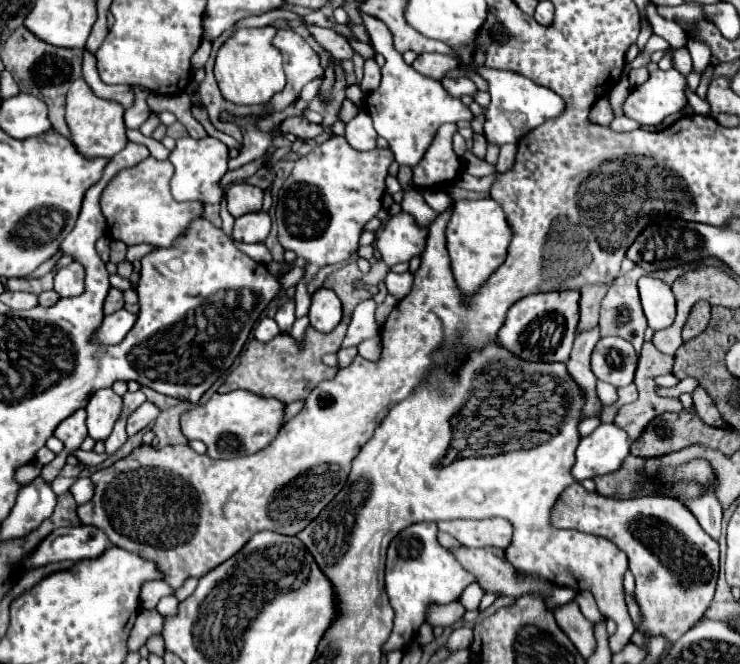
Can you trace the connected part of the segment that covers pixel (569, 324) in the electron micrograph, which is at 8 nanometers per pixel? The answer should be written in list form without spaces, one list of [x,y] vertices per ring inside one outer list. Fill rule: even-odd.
[[[548,291],[534,293],[516,301],[506,315],[502,329],[498,331],[498,343],[514,355],[528,361],[568,361],[576,327],[578,327],[578,301],[580,291]]]

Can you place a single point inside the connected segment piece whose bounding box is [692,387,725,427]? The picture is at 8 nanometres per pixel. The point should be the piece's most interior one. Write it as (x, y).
(707, 411)

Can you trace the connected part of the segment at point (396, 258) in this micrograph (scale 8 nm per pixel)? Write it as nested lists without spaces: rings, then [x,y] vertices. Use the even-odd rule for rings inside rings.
[[[400,211],[376,229],[374,235],[374,247],[382,253],[382,261],[392,267],[396,263],[408,263],[412,257],[424,253],[428,229],[420,227],[410,213]]]

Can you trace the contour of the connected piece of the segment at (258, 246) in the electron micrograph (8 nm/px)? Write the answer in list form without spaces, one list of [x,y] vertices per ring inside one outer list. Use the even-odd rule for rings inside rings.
[[[234,241],[234,245],[241,252],[247,254],[249,257],[258,261],[259,263],[267,264],[273,260],[267,247],[264,243],[246,244]]]

